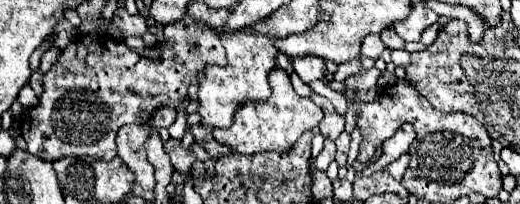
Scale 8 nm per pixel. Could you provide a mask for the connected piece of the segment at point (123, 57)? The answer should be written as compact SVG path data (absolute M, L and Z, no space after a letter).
M189 16L189 20L165 24L163 32L165 42L153 46L159 52L159 60L137 54L127 46L117 46L113 40L81 36L69 44L45 74L39 106L23 112L21 134L27 142L27 152L47 162L81 154L111 160L117 154L115 136L121 126L147 124L157 108L181 106L191 82L199 82L207 66L227 64L225 48L209 32L207 24Z

